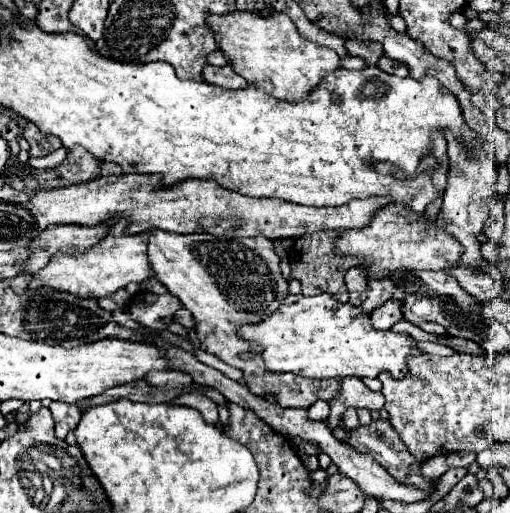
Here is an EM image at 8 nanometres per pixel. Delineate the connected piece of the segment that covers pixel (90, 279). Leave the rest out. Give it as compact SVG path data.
M121 219L111 233L101 239L91 251L77 253L77 255L55 255L45 269L33 275L29 289L37 287L51 287L55 291L67 291L81 297L105 297L115 293L117 289L127 287L127 283L141 283L153 277L153 269L147 255L147 231L137 235L127 235L125 229L129 227L129 219Z

